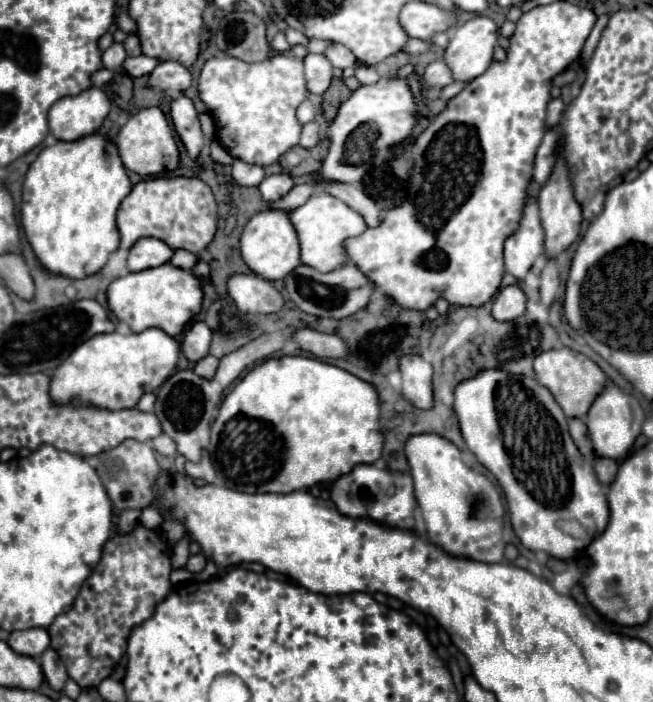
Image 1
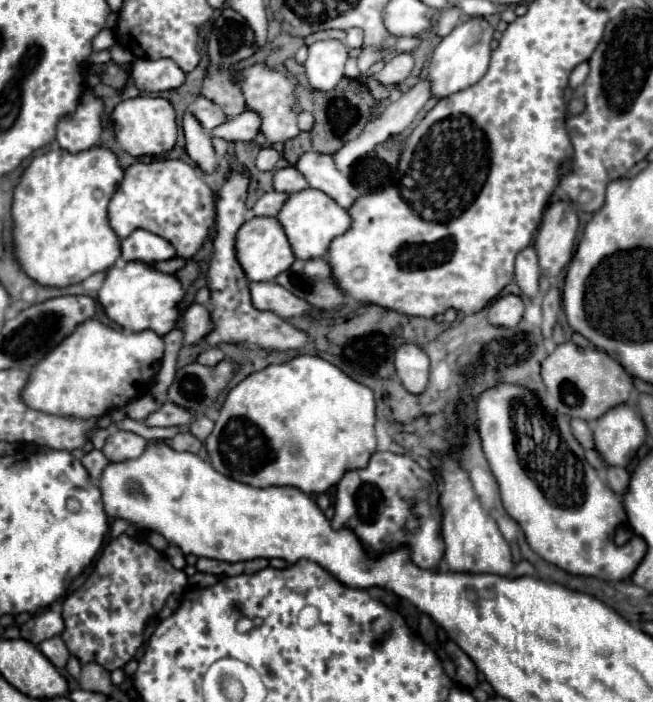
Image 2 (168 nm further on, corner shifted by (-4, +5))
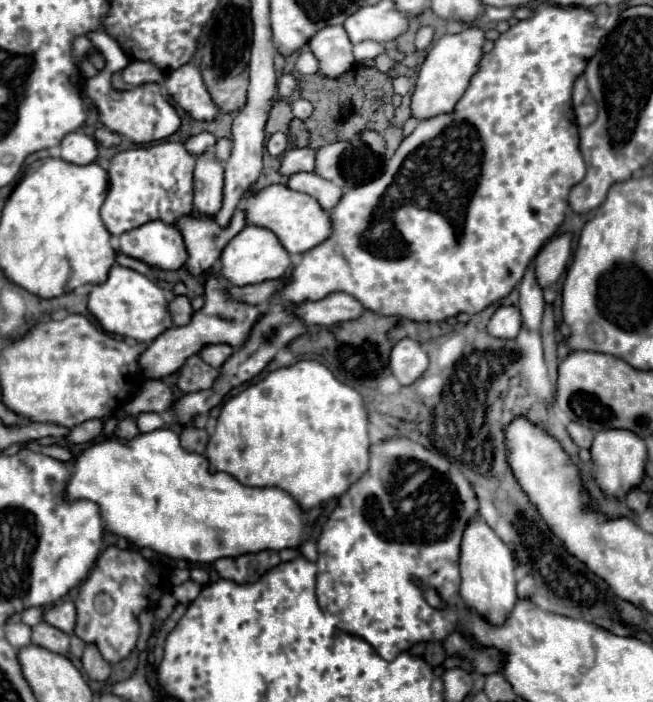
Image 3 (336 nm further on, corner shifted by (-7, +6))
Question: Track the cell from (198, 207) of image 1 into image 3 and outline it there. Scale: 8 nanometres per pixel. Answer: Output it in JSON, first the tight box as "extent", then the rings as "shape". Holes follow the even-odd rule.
{"extent":[101,142,195,236],"shape":[[[177,142],[119,152],[109,166],[109,192],[101,208],[107,230],[113,236],[121,236],[151,220],[177,224],[183,214],[193,214],[193,168],[195,158]]]}

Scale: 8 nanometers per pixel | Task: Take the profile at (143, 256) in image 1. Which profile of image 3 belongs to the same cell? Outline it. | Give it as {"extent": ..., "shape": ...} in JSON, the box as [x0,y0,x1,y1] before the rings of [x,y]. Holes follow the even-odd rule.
{"extent":[119,220,187,270],"shape":[[[159,220],[121,234],[119,250],[125,256],[143,260],[145,264],[161,270],[177,270],[187,260],[187,248],[183,248],[181,232]]]}

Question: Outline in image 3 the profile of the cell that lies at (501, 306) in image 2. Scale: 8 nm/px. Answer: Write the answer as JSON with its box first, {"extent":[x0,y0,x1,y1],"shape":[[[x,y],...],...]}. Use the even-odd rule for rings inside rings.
{"extent":[487,306,521,338],"shape":[[[499,306],[487,324],[487,332],[495,338],[515,338],[521,330],[517,306]]]}

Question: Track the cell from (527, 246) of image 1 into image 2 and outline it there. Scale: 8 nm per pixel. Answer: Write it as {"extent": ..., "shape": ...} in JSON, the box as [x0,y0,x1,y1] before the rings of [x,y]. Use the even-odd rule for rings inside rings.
{"extent":[516,245,540,299],"shape":[[[530,245],[516,257],[516,283],[522,289],[522,293],[530,299],[538,295],[538,279],[540,279],[540,267],[536,261],[536,251]]]}

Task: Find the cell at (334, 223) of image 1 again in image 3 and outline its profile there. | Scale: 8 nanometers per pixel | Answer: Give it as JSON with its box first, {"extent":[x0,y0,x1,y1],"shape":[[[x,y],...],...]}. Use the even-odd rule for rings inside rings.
{"extent":[247,184,331,256],"shape":[[[275,184],[247,200],[247,222],[269,228],[277,234],[285,250],[299,256],[331,236],[331,210],[325,210],[313,196],[305,192],[295,192],[285,184]]]}

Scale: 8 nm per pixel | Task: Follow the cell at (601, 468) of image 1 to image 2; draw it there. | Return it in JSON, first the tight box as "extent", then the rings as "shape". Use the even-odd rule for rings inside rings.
{"extent":[606,467,630,495],"shape":[[[608,467],[606,469],[606,481],[610,485],[610,489],[618,495],[624,495],[628,491],[628,483],[630,483],[630,475],[626,469],[622,467]]]}

